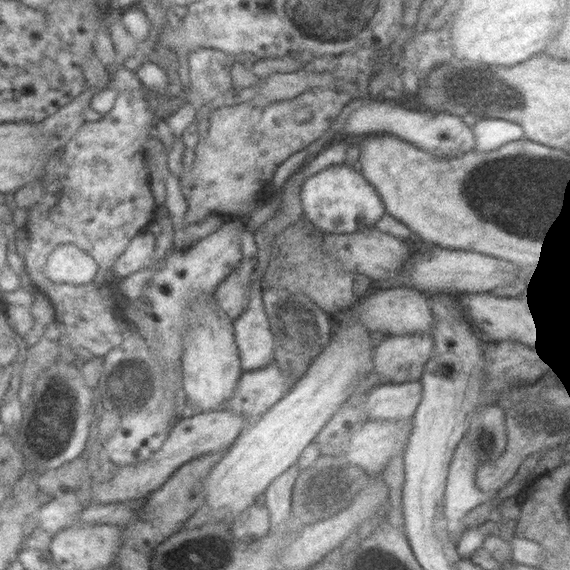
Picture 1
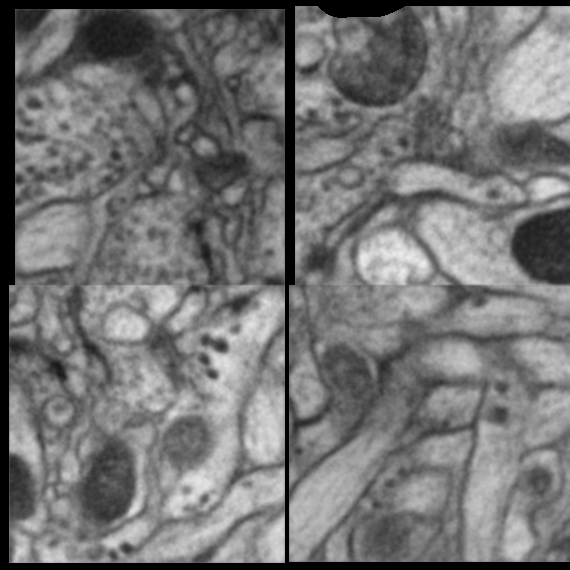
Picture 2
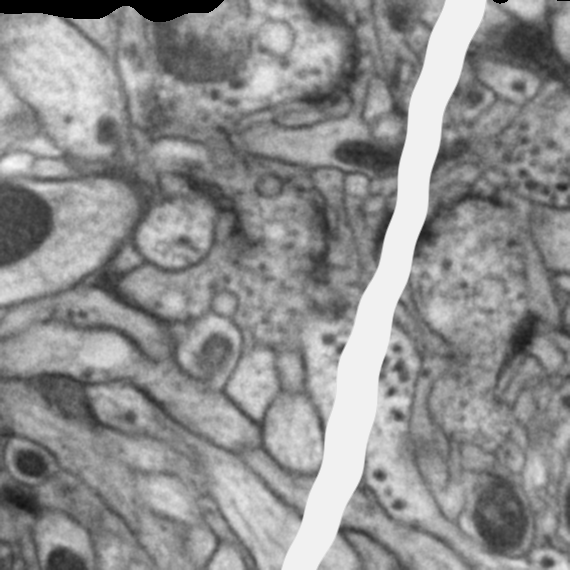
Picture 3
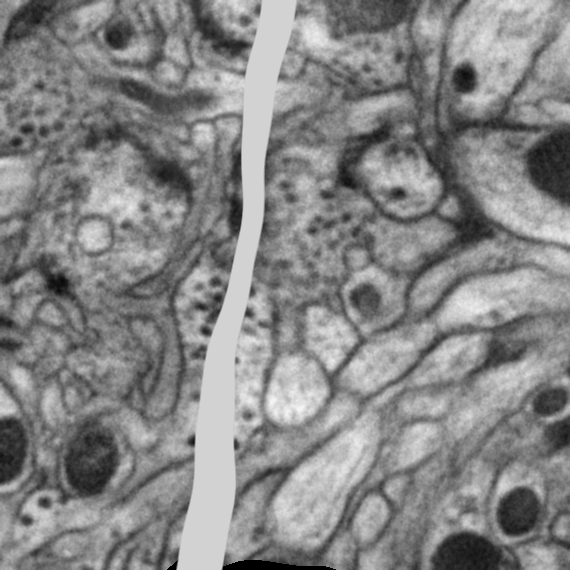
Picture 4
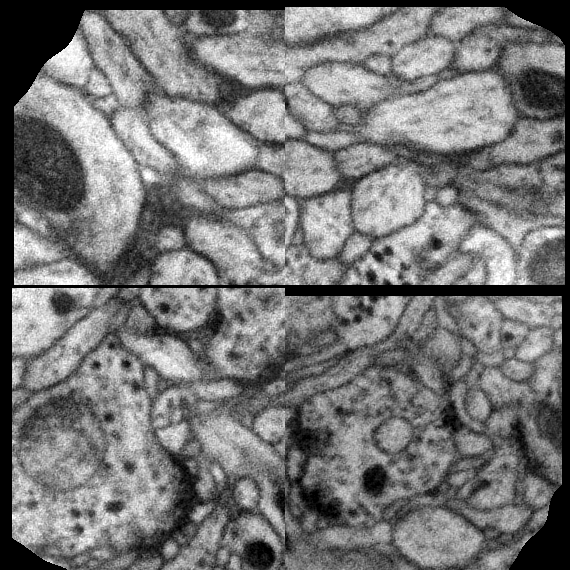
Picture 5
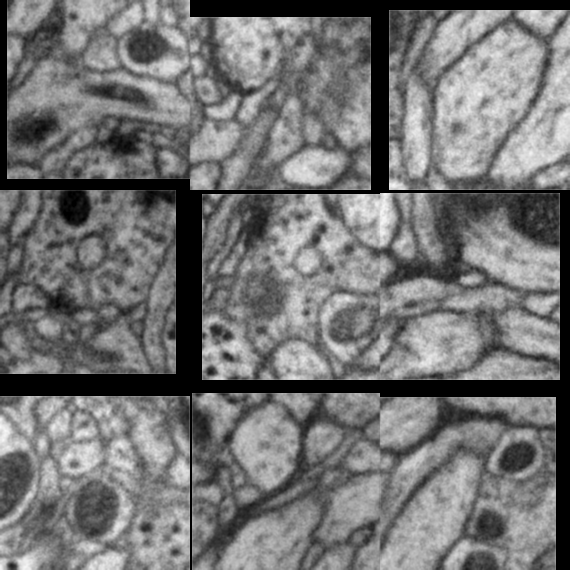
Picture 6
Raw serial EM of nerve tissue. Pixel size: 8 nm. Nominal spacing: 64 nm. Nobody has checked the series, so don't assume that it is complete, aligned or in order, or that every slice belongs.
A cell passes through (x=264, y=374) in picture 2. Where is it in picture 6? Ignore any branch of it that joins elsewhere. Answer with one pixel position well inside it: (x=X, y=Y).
(x=267, y=444)

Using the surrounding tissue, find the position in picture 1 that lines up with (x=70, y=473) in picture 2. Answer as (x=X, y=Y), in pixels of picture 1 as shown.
(x=11, y=412)

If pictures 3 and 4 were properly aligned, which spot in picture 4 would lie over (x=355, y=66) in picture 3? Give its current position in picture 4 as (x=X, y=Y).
(x=196, y=14)

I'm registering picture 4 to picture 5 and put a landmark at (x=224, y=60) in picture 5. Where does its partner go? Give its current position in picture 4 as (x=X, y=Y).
(x=515, y=369)

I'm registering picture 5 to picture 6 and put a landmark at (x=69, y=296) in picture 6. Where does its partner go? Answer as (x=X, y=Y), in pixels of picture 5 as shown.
(x=439, y=417)

